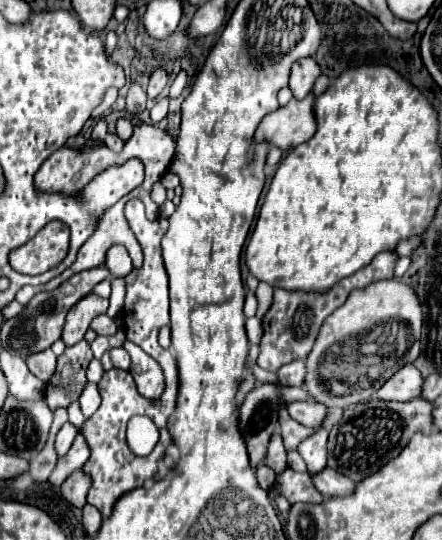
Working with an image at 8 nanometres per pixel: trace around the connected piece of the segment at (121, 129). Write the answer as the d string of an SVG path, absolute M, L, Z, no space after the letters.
M118 118L118 120L116 120L116 134L118 134L122 140L128 140L130 134L132 134L132 120L128 120L128 118Z

